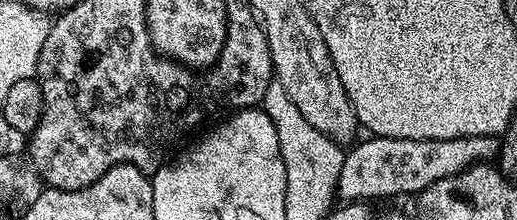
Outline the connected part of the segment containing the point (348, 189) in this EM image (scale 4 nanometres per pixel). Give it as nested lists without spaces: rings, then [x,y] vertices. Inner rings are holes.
[[[485,134],[484,136],[456,137],[452,140],[408,140],[407,138],[390,138],[372,136],[368,140],[355,143],[344,155],[338,177],[337,195],[343,201],[384,200],[396,198],[400,194],[415,195],[421,190],[431,186],[436,180],[446,179],[455,174],[447,166],[449,158],[474,158],[477,162],[488,162],[497,157],[501,151],[501,141],[497,135]],[[392,164],[390,170],[386,170],[386,194],[384,193],[384,166]]]

